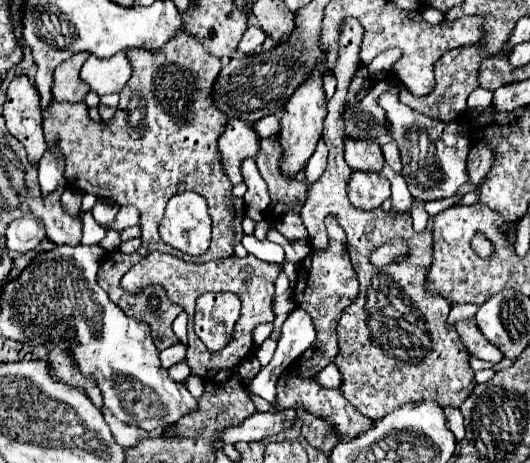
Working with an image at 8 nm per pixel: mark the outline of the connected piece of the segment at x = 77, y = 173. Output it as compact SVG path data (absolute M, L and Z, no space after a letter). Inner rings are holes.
M179 30L161 50L131 48L127 50L127 58L133 74L127 86L119 92L121 100L109 124L91 122L83 102L51 102L43 110L43 134L49 150L59 150L65 156L65 180L69 186L119 206L131 204L141 212L141 248L135 254L105 254L97 282L125 314L151 326L155 346L157 350L163 350L179 342L171 324L183 308L169 300L159 300L159 308L151 310L145 296L137 298L117 290L117 280L121 280L125 270L135 266L145 254L155 250L175 254L185 262L209 262L231 256L233 246L243 234L241 220L245 216L245 204L243 198L231 194L233 184L223 174L219 150L215 146L215 140L223 132L223 122L227 120L223 112L211 106L211 86L221 70L219 58L207 54L207 50L183 30ZM185 190L199 192L207 200L209 216L213 218L213 240L203 256L177 252L167 246L157 232L167 200ZM117 292L121 292L121 296L117 296Z

